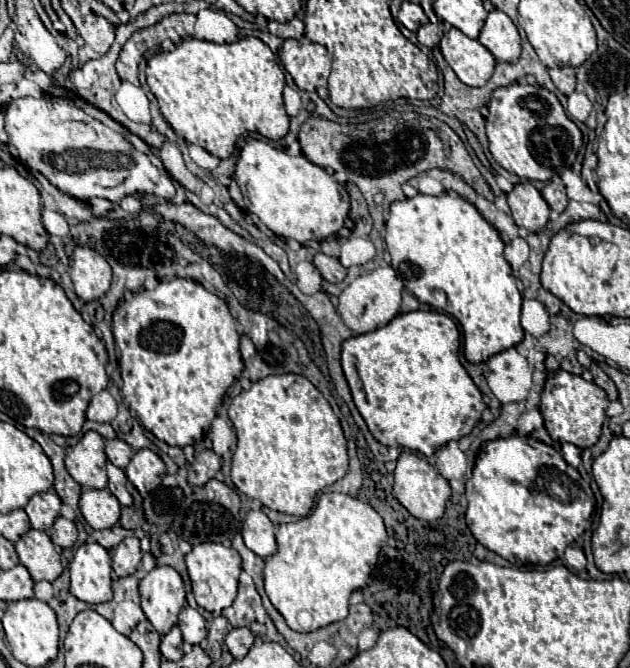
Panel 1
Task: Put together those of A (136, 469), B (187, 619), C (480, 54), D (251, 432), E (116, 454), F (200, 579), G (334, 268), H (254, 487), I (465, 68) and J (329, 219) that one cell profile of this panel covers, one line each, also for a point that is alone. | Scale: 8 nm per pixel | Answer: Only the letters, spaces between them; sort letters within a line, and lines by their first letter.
A
B
C I
D H
E
F
G
J

